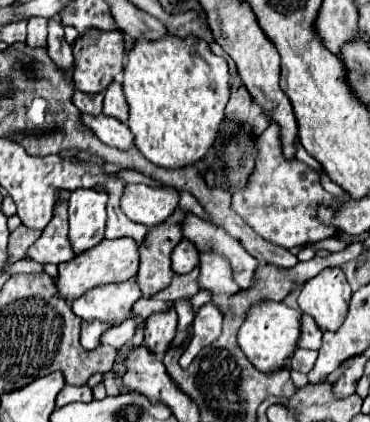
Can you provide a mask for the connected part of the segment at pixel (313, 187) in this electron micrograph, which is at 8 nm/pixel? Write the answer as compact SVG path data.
M269 126L259 138L255 172L251 174L247 188L233 194L231 206L261 238L289 250L335 234L335 228L321 224L317 218L317 206L329 204L331 200L331 194L323 190L319 176L311 166L297 158L293 158L293 162L285 162L285 156L281 154L281 140L277 138L277 126Z

